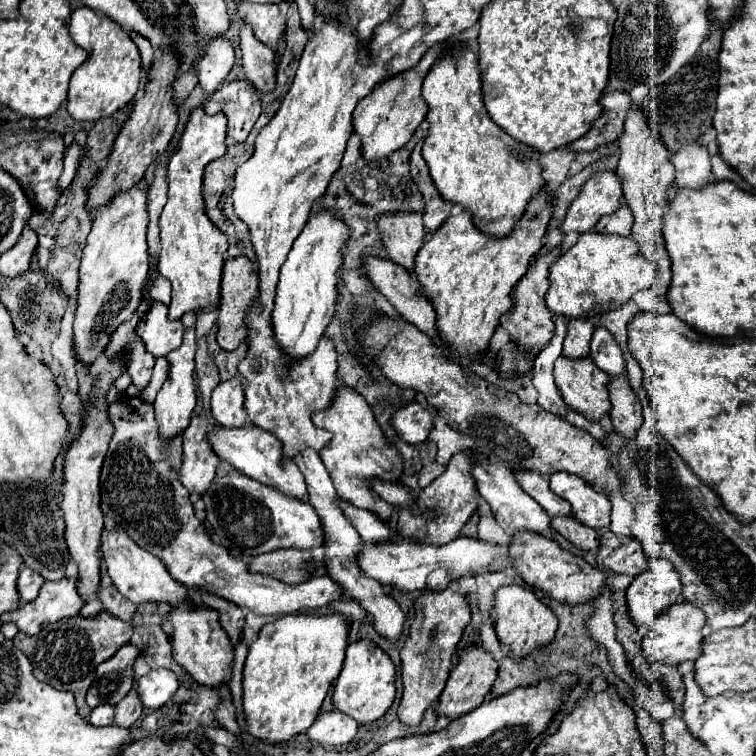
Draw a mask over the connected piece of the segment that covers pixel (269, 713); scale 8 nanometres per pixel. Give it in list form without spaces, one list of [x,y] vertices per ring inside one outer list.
[[[288,614],[264,624],[244,664],[244,716],[248,732],[264,742],[284,742],[308,730],[344,664],[348,622],[342,614]]]

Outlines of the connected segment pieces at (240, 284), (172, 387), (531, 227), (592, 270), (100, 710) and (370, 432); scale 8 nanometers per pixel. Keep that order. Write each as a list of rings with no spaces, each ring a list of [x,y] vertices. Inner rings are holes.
[[[236,256],[232,260],[224,262],[222,268],[222,282],[220,282],[220,302],[218,302],[218,334],[216,340],[220,348],[234,350],[246,336],[248,328],[244,324],[244,314],[250,306],[250,302],[258,298],[258,272],[254,264],[246,256]]]
[[[188,328],[184,332],[184,342],[180,348],[172,350],[172,354],[166,356],[170,362],[170,372],[160,388],[156,400],[154,400],[154,412],[156,412],[156,422],[162,438],[172,438],[174,434],[186,430],[192,418],[192,410],[196,406],[196,388],[194,388],[194,352],[196,352],[196,330]]]
[[[542,186],[528,202],[514,230],[500,238],[482,232],[472,222],[468,210],[462,210],[458,216],[450,216],[420,248],[414,276],[426,298],[434,302],[440,338],[456,352],[452,354],[456,360],[472,360],[474,354],[488,348],[500,316],[512,308],[510,292],[514,284],[526,274],[530,260],[542,250],[542,238],[552,220],[552,200],[554,192]]]
[[[622,200],[614,214],[602,216],[596,230],[580,234],[578,242],[550,266],[546,306],[552,314],[566,318],[594,318],[620,308],[636,292],[656,284],[656,266],[640,252],[632,238],[622,238],[630,234],[632,222],[630,208],[626,208],[626,202]]]
[[[100,704],[92,710],[90,718],[88,718],[94,726],[110,726],[114,724],[114,706],[108,704]]]
[[[340,384],[336,390],[336,398],[332,398],[332,404],[324,410],[316,410],[312,414],[312,422],[318,428],[330,430],[332,440],[328,446],[320,450],[320,458],[326,466],[326,470],[332,476],[334,488],[340,498],[352,502],[354,506],[372,510],[380,514],[380,518],[388,520],[394,506],[380,500],[368,486],[368,478],[380,478],[380,480],[392,480],[396,482],[402,474],[402,456],[386,442],[378,422],[374,420],[374,414],[366,400],[350,386]]]

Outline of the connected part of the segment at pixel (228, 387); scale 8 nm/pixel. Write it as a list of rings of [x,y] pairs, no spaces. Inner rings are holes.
[[[240,378],[220,382],[212,392],[212,416],[220,426],[234,428],[246,424],[244,386]]]

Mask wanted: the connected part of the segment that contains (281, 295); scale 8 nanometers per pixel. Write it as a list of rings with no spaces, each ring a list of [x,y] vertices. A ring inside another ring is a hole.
[[[312,208],[310,218],[294,240],[292,250],[288,252],[286,262],[280,270],[274,312],[272,312],[272,328],[274,338],[284,350],[286,358],[302,358],[314,352],[320,336],[324,334],[330,318],[336,312],[338,302],[338,278],[344,268],[344,248],[350,238],[348,224],[338,216],[332,208]]]

